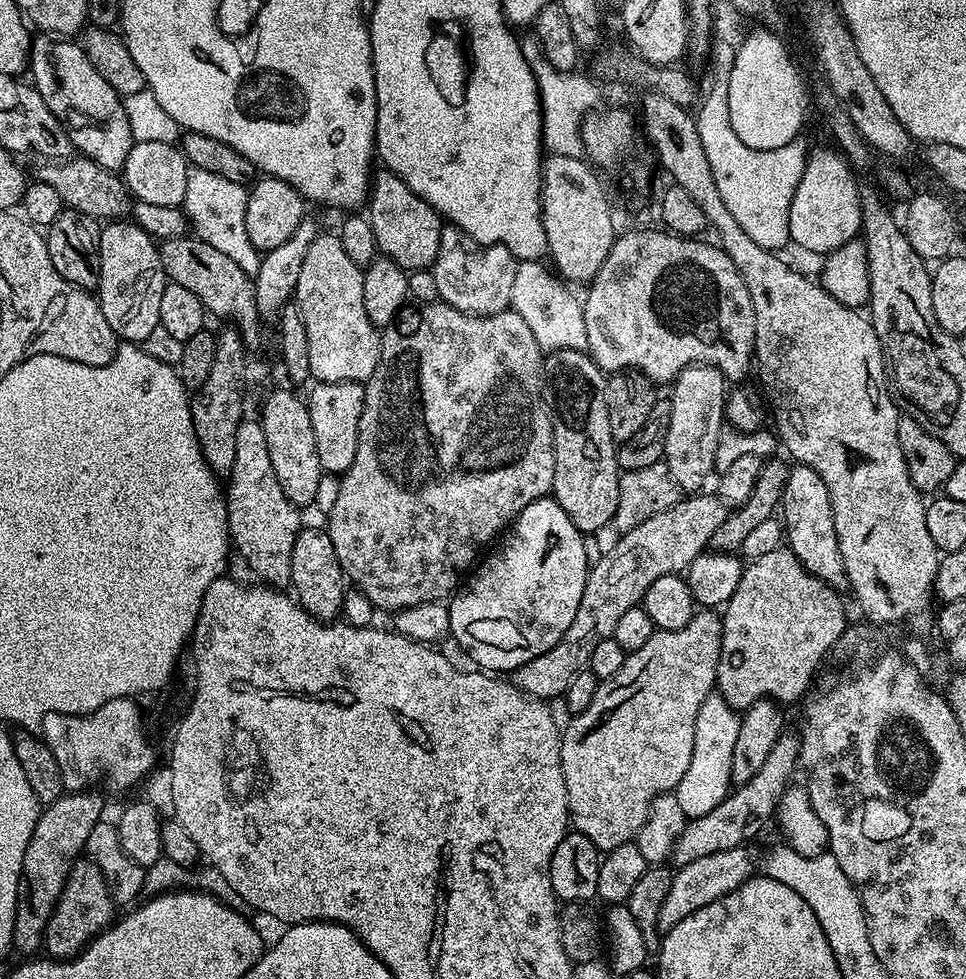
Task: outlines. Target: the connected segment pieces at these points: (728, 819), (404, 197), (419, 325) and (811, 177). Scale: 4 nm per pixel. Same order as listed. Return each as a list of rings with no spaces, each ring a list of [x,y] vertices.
[[[785,731],[783,736],[774,742],[774,750],[770,750],[770,758],[762,762],[762,770],[750,778],[750,782],[739,785],[735,790],[729,791],[714,810],[701,816],[693,816],[687,821],[682,834],[676,840],[670,857],[676,868],[686,866],[698,858],[706,858],[706,854],[718,854],[722,850],[739,848],[747,845],[764,828],[767,820],[773,819],[776,805],[781,792],[785,792],[793,783],[792,775],[798,772],[800,758],[800,738],[795,731]]]
[[[380,170],[373,175],[366,215],[372,224],[376,247],[381,257],[392,260],[409,274],[431,269],[440,249],[440,239],[445,225],[434,206],[418,198],[418,194],[414,194],[414,190],[410,190],[410,186],[406,186],[406,182],[398,178],[398,174]]]
[[[443,302],[417,303],[412,307],[416,308],[401,308],[396,319],[383,329],[380,361],[364,389],[364,410],[358,424],[358,450],[354,452],[352,465],[340,476],[338,498],[326,514],[326,531],[330,542],[334,542],[334,554],[338,554],[345,577],[353,580],[351,583],[370,600],[373,607],[385,614],[419,604],[447,601],[461,587],[465,573],[477,563],[476,551],[484,547],[487,549],[515,521],[519,512],[530,506],[530,502],[545,499],[554,482],[556,447],[552,437],[552,413],[542,391],[542,349],[530,326],[526,326],[522,317],[511,310],[489,316],[471,316]]]
[[[813,147],[808,154],[808,165],[798,182],[798,190],[794,190],[794,198],[790,202],[788,235],[791,243],[808,252],[827,254],[857,239],[862,228],[857,183],[857,173],[835,147]]]

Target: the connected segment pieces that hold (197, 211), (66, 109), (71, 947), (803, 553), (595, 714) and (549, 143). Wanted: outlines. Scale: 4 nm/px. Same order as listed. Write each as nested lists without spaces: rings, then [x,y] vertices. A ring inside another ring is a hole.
[[[192,168],[186,182],[186,198],[182,211],[190,221],[190,228],[202,242],[210,242],[222,254],[231,260],[246,274],[255,277],[260,265],[261,252],[250,242],[250,234],[246,234],[246,204],[249,189],[238,182],[229,182],[218,174],[210,174],[210,170]]]
[[[48,34],[37,35],[30,53],[31,83],[38,94],[42,94],[46,106],[50,106],[52,113],[62,121],[73,149],[81,157],[109,170],[123,169],[126,154],[130,154],[134,143],[124,100],[114,86],[94,70],[83,47],[72,43],[76,42]]]
[[[77,859],[66,878],[66,886],[52,912],[52,917],[48,920],[44,931],[43,951],[57,960],[79,956],[80,951],[86,948],[93,938],[112,927],[114,917],[117,915],[116,911],[118,911],[118,905],[112,899],[112,892],[108,889],[102,870],[98,870],[93,860]]]
[[[797,463],[789,467],[784,499],[782,501],[782,527],[787,547],[804,563],[819,580],[825,580],[830,587],[843,589],[848,582],[844,572],[842,554],[838,550],[838,534],[834,530],[834,510],[830,502],[828,487],[818,478],[810,466]]]
[[[700,610],[692,617],[691,622],[682,626],[682,630],[670,630],[669,632],[658,630],[652,635],[650,642],[646,642],[646,646],[642,646],[642,650],[627,653],[622,670],[618,670],[618,674],[614,674],[610,679],[600,681],[598,690],[594,694],[594,702],[590,702],[590,706],[586,706],[586,710],[575,713],[568,725],[566,723],[563,725],[560,734],[560,761],[566,782],[570,824],[575,831],[586,834],[586,838],[590,838],[590,842],[594,842],[594,846],[599,848],[601,853],[607,854],[618,846],[633,843],[636,835],[640,833],[640,827],[648,820],[648,809],[652,807],[654,798],[675,793],[678,782],[682,782],[682,774],[686,774],[686,766],[690,766],[690,754],[694,754],[696,715],[702,702],[706,702],[706,698],[713,695],[716,688],[716,671],[720,661],[723,629],[721,617],[715,611]]]
[[[535,34],[523,37],[520,40],[520,49],[526,62],[532,66],[536,89],[540,91],[543,147],[553,156],[583,157],[585,155],[584,139],[580,130],[586,119],[586,114],[591,113],[599,105],[596,103],[600,100],[599,86],[601,87],[601,85],[591,75],[589,75],[590,77],[579,76],[579,71],[576,70],[558,71],[552,63],[544,59],[544,50]]]

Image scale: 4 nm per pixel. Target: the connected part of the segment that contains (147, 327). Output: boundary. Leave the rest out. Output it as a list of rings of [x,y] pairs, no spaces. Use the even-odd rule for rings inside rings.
[[[117,218],[100,229],[100,286],[98,299],[110,330],[121,340],[144,340],[160,328],[158,309],[166,283],[157,241],[135,222]]]

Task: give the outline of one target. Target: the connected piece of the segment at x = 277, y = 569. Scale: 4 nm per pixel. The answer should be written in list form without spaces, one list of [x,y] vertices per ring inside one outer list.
[[[245,418],[238,426],[238,450],[234,454],[234,466],[226,480],[226,503],[231,547],[235,551],[237,548],[248,559],[249,570],[254,575],[261,576],[265,585],[277,590],[283,589],[292,579],[292,555],[296,535],[302,527],[302,512],[288,501],[286,494],[282,494],[282,486],[278,486],[278,474],[274,474],[274,466],[270,466],[270,450],[266,450],[266,434],[259,419]]]

